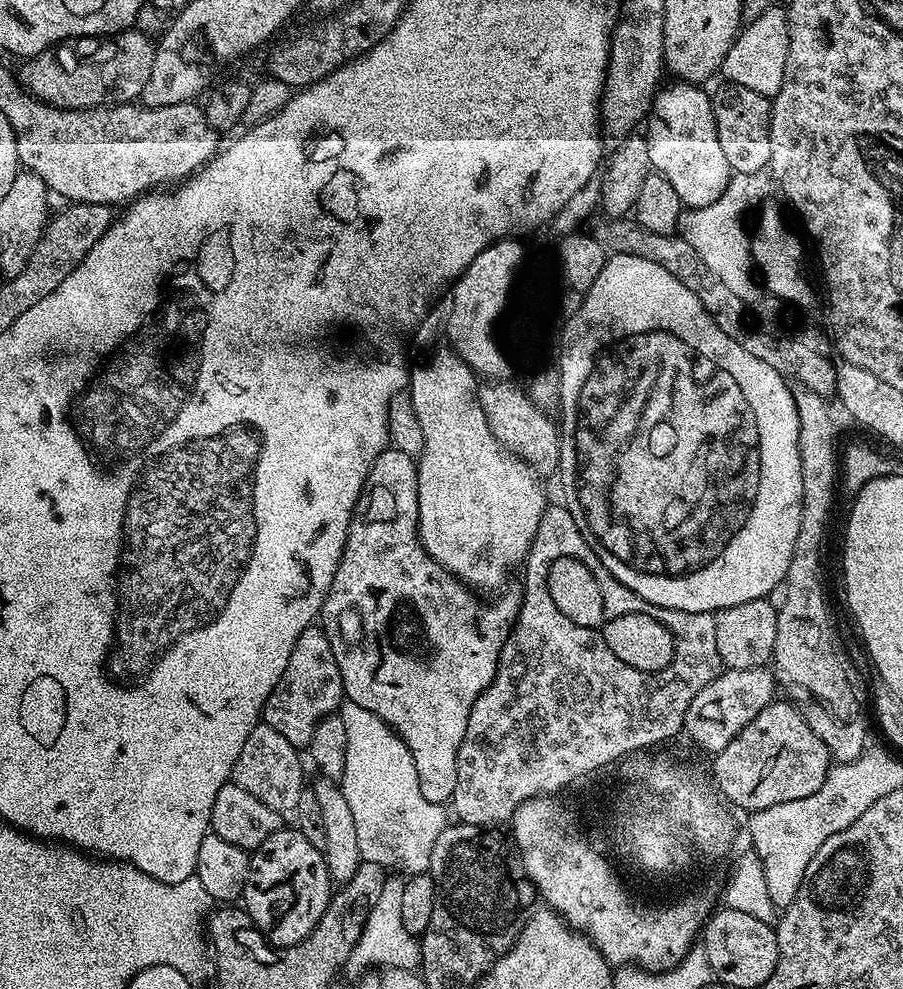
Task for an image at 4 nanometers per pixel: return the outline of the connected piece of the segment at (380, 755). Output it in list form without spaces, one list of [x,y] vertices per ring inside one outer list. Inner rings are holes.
[[[349,703],[341,707],[338,715],[346,726],[346,770],[342,781],[342,791],[354,814],[354,827],[358,829],[358,850],[361,861],[378,862],[385,870],[401,868],[404,874],[424,874],[428,872],[428,863],[434,842],[438,834],[446,827],[444,820],[445,805],[426,802],[416,786],[416,773],[412,771],[412,756],[404,747],[403,740],[383,724],[372,712]]]

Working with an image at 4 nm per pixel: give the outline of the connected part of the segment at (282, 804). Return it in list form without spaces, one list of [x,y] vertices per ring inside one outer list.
[[[260,722],[250,730],[246,742],[242,742],[242,750],[232,767],[231,783],[242,786],[246,794],[252,794],[262,802],[262,806],[270,806],[270,810],[281,814],[295,813],[298,798],[306,790],[304,784],[304,764],[300,761],[301,753],[278,730],[269,724]]]

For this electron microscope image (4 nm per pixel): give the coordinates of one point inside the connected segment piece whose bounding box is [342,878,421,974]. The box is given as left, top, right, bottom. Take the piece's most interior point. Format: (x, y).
(384, 941)

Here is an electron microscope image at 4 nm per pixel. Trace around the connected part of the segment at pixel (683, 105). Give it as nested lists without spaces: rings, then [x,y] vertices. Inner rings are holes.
[[[700,86],[676,87],[680,88],[666,89],[667,87],[665,87],[663,90],[657,91],[654,101],[655,112],[647,121],[649,124],[646,139],[651,167],[659,175],[664,176],[666,182],[670,182],[670,186],[674,188],[674,194],[678,194],[681,205],[685,209],[691,210],[710,206],[710,202],[714,202],[714,198],[718,198],[722,194],[722,190],[726,190],[734,173],[726,162],[726,153],[722,151],[722,142],[718,142],[716,119],[712,113],[712,96],[709,93],[704,93],[705,89]]]

